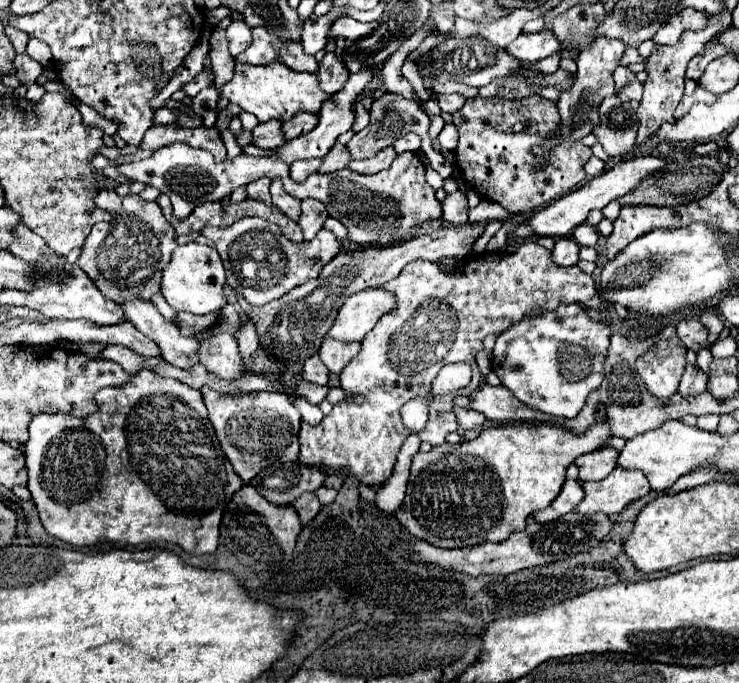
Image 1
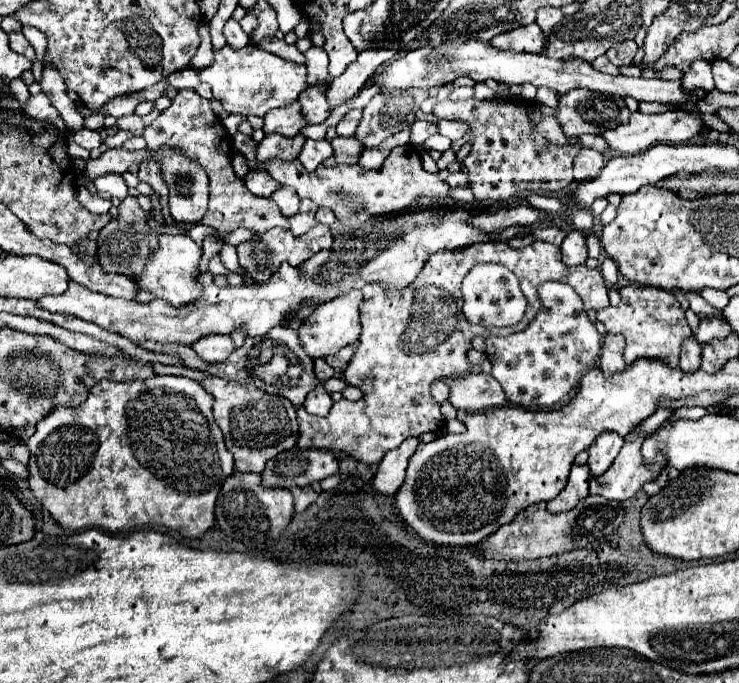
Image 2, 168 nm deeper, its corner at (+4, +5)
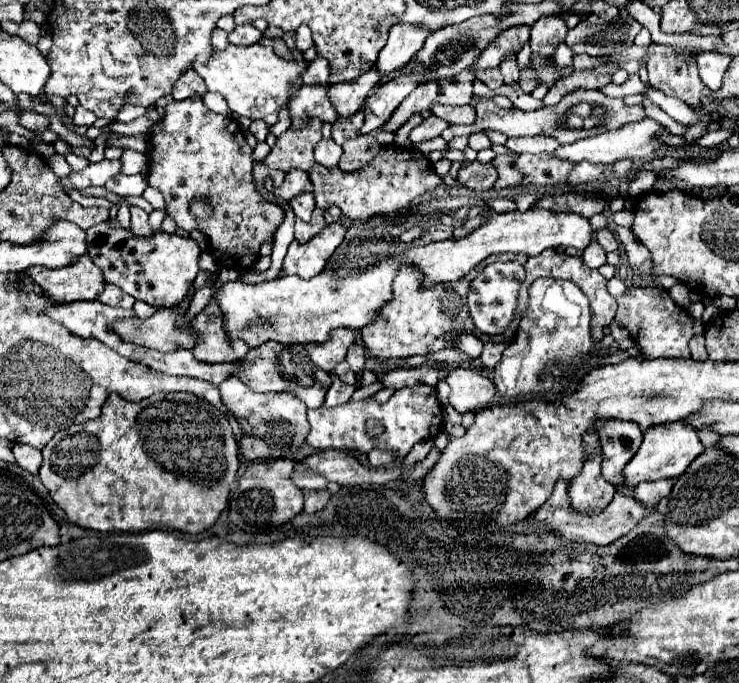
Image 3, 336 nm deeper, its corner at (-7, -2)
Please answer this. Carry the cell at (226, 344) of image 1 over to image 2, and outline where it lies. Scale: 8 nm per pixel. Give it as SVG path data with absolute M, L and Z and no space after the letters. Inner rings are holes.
M205 336L191 344L195 354L211 364L219 364L221 360L227 360L227 356L235 350L231 336Z

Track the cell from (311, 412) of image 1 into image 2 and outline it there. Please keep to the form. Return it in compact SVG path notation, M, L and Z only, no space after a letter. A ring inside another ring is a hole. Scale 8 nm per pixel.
M319 382L319 384L315 386L315 390L311 390L311 392L307 394L303 406L305 406L305 410L307 410L309 414L317 414L317 416L325 416L325 414L329 412L329 408L333 406L333 400L331 400L331 396L327 394L323 382Z

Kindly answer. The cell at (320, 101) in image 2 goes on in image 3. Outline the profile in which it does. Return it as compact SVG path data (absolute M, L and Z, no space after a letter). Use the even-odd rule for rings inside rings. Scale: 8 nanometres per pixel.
M370 69L368 73L360 75L358 79L330 85L328 87L328 97L330 97L338 117L346 119L348 115L354 115L356 111L360 111L362 103L366 101L366 97L372 93L372 89L378 83L380 83L378 73L374 69Z

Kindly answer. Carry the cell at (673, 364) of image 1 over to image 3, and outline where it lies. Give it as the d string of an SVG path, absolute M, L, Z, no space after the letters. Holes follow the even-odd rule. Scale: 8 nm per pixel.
M628 287L626 293L618 299L618 311L614 317L624 329L628 329L630 337L640 347L642 359L658 359L658 357L690 357L688 341L694 337L692 325L694 321L686 313L686 309L678 307L666 289L662 287Z

